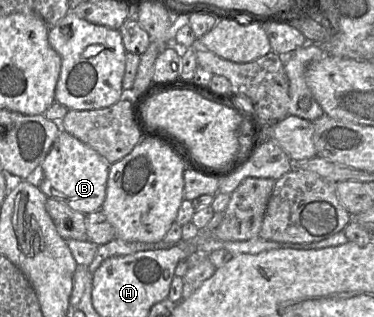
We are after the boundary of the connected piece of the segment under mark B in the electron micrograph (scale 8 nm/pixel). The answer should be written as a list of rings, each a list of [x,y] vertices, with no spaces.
[[[62,130],[40,166],[38,185],[48,198],[57,199],[72,210],[89,214],[102,208],[110,165],[96,150]]]

